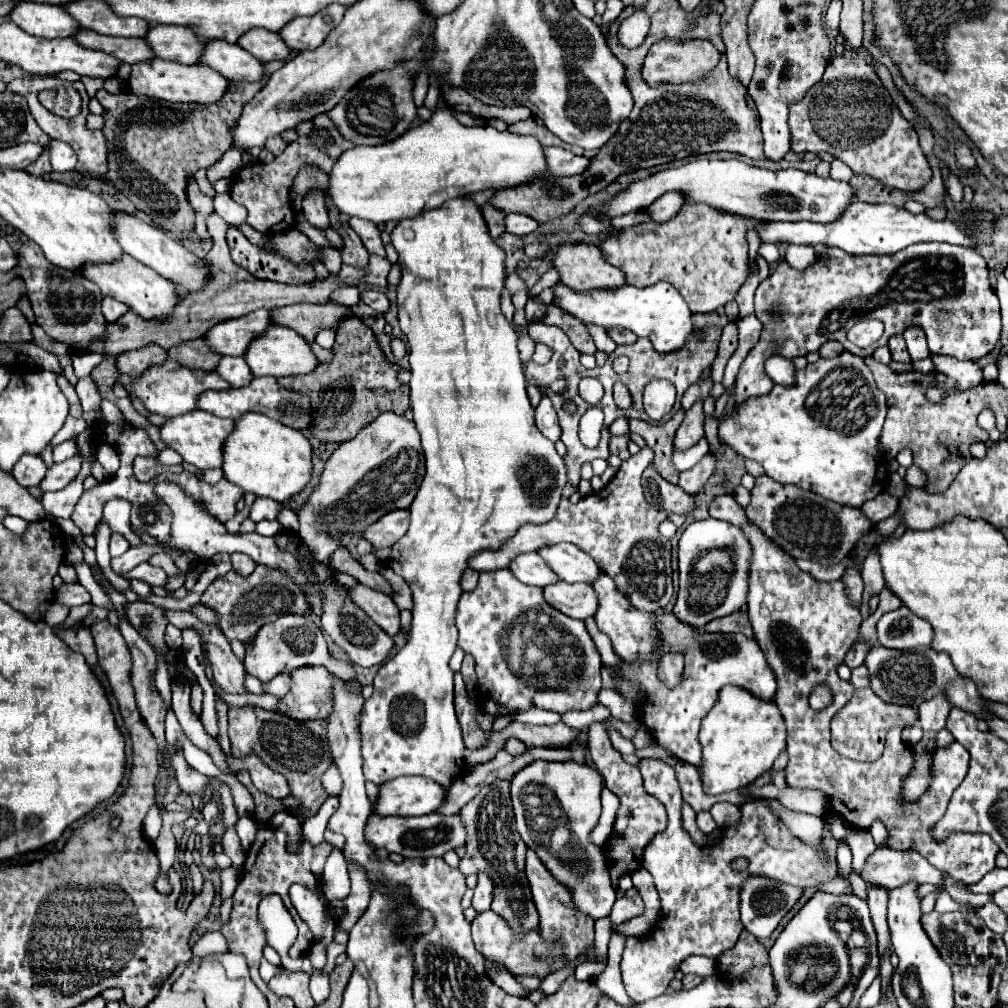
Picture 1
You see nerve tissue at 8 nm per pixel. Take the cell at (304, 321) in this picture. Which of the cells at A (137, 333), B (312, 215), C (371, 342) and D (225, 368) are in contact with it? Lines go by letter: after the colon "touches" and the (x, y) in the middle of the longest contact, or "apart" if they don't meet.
A: touches (300, 302)
B: apart
C: touches (340, 320)
D: apart

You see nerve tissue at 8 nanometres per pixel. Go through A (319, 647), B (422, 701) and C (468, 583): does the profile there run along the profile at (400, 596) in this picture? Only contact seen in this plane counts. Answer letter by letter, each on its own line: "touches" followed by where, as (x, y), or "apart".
A: apart
B: touches (405, 582)
C: apart

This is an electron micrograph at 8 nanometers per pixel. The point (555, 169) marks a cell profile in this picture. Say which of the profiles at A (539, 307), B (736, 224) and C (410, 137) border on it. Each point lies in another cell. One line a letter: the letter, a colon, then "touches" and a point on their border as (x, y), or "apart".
A: apart
B: apart
C: touches (544, 160)

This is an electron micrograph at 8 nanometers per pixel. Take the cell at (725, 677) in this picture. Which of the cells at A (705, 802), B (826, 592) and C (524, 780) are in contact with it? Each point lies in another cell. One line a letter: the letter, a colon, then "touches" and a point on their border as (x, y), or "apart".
A: touches (687, 762)
B: touches (768, 665)
C: apart

